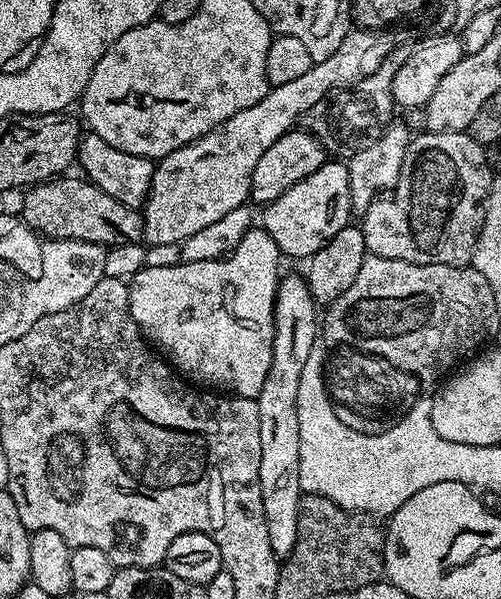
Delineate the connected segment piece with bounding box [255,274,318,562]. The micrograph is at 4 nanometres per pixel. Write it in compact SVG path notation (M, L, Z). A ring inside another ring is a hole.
M281 275L276 288L274 306L274 358L266 386L262 386L255 402L258 406L258 427L262 429L262 462L258 478L262 486L262 510L266 510L266 530L276 559L283 562L294 550L298 538L298 506L300 497L300 439L298 438L298 382L310 350L318 343L318 305L310 294L303 275Z

